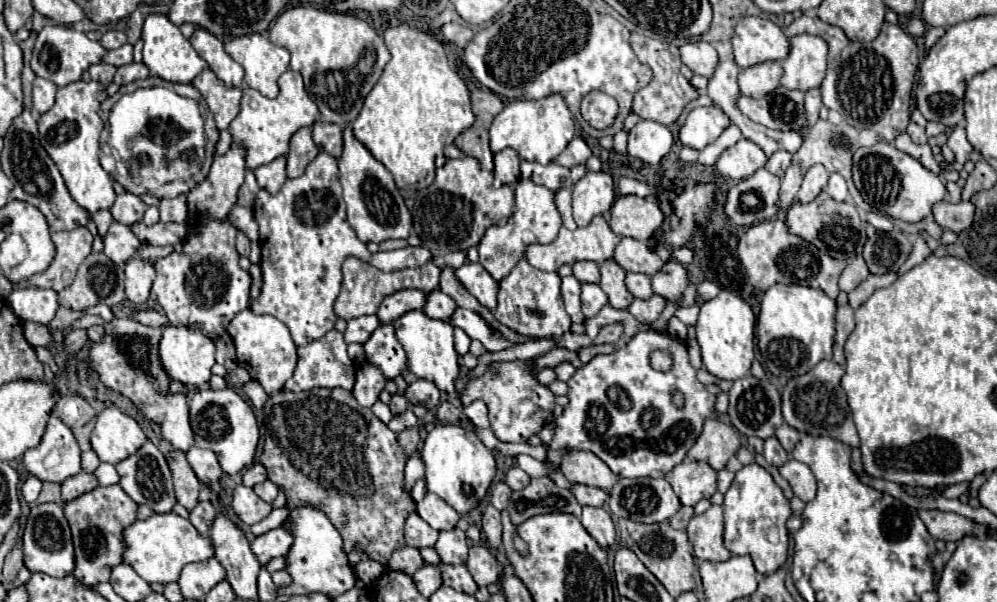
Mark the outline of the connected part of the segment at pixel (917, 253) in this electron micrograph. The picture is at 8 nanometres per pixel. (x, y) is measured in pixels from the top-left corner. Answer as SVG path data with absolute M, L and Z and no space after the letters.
M918 237L914 243L913 250L908 259L898 269L897 274L902 275L915 265L923 262L928 256L932 254L932 250L927 246L927 243L922 237Z

